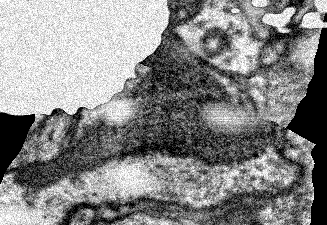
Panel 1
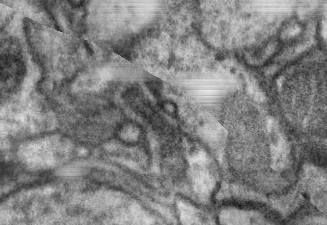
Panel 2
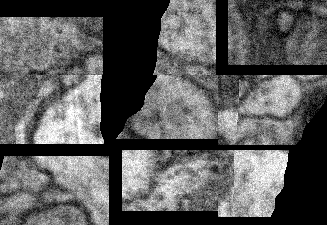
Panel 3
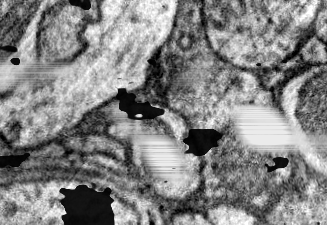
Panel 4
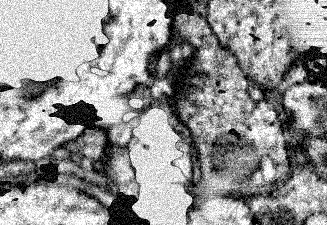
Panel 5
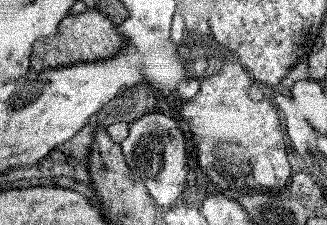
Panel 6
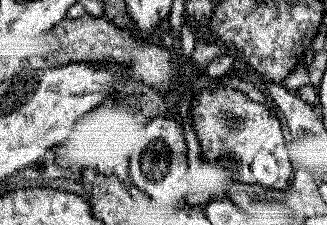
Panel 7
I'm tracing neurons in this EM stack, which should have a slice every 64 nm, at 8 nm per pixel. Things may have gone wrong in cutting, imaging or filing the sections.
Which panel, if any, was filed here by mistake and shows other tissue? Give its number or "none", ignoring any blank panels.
1

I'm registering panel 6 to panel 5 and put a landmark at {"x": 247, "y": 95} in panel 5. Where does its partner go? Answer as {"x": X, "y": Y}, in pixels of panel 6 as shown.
{"x": 248, "y": 94}

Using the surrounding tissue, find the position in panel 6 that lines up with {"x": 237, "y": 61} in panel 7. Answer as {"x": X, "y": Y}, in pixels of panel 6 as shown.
{"x": 237, "y": 62}

